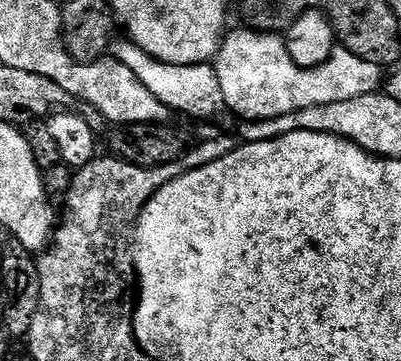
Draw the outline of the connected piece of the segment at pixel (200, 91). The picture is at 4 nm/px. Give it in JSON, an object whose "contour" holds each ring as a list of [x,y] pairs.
{"contour":[[[126,43],[121,56],[125,58],[134,74],[142,80],[144,87],[152,91],[160,99],[167,110],[179,109],[190,117],[222,117],[227,116],[228,110],[224,104],[224,95],[220,91],[220,79],[213,64],[205,65],[165,65],[150,57],[142,48]]]}

